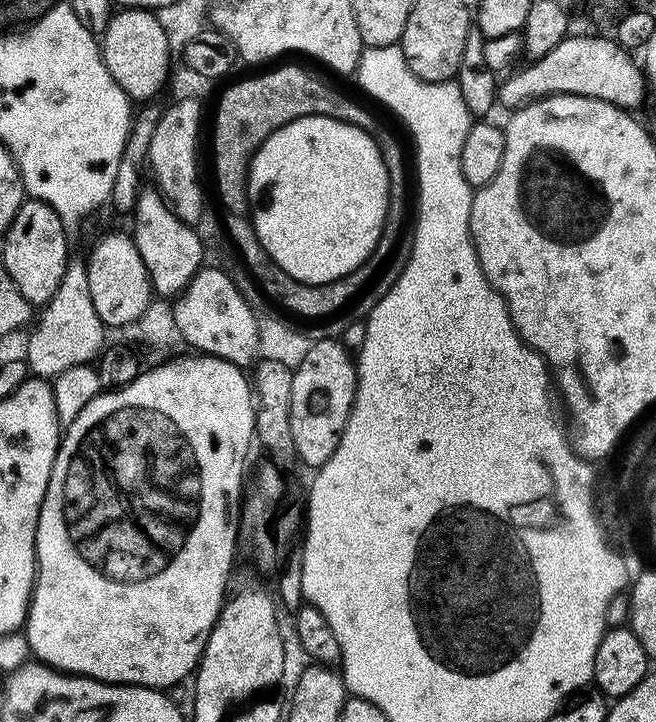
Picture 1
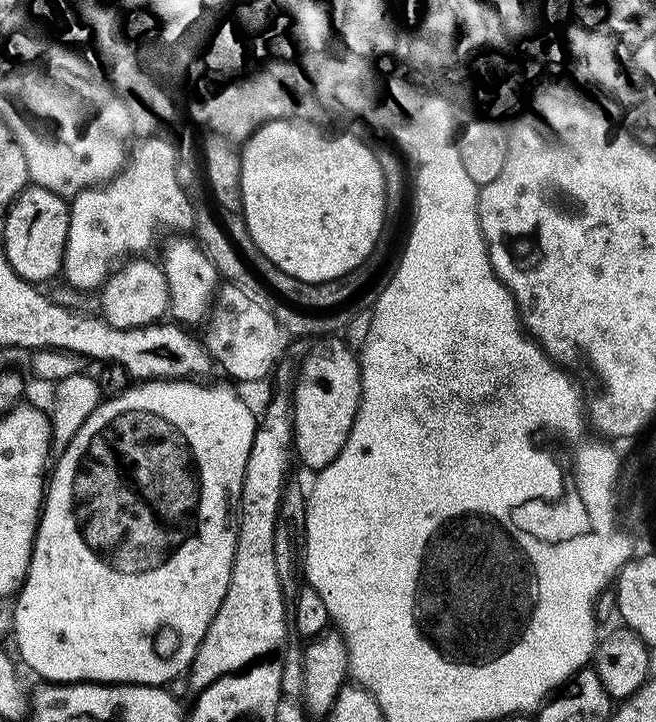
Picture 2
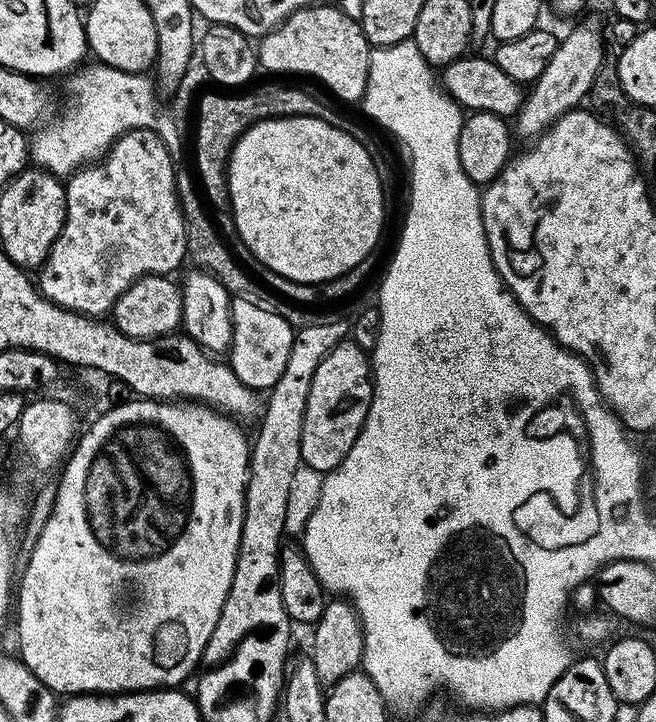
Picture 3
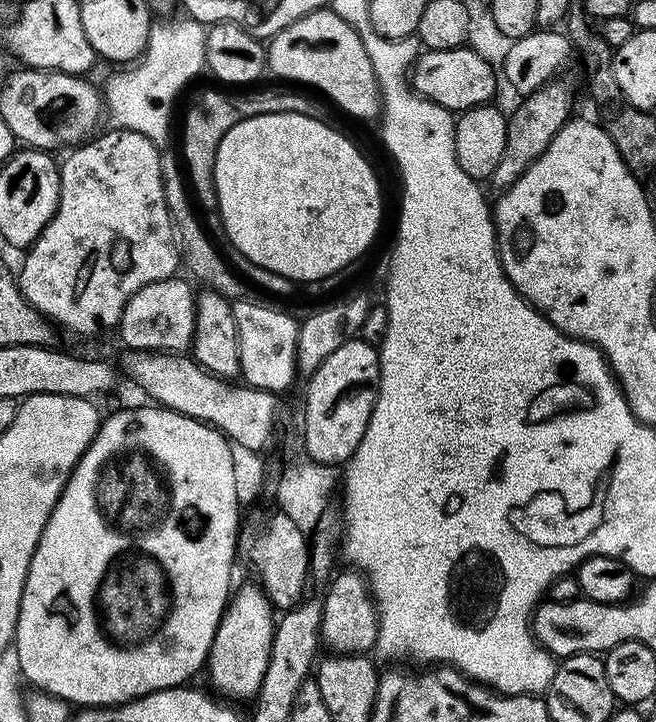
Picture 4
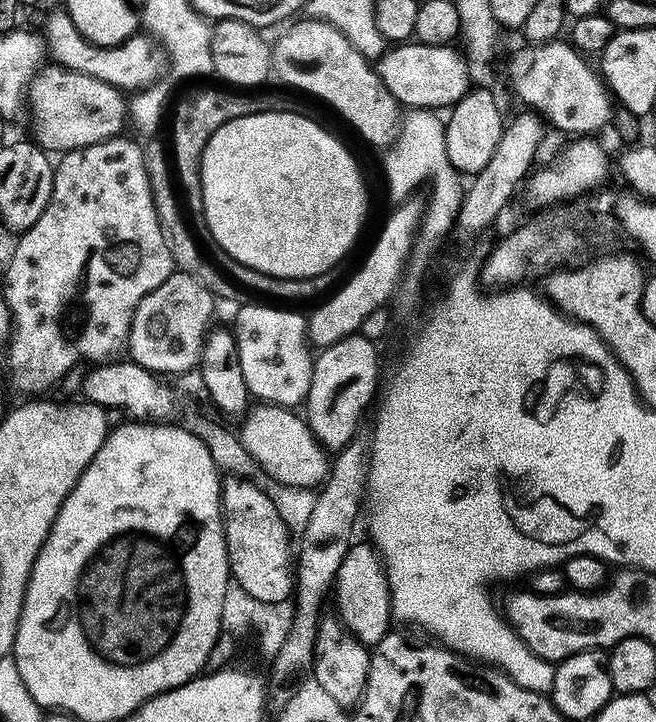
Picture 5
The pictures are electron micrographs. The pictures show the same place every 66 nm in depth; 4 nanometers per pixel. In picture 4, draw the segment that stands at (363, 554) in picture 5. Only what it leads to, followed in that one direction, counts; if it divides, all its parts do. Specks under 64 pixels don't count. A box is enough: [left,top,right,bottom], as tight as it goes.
[319,570,380,654]

